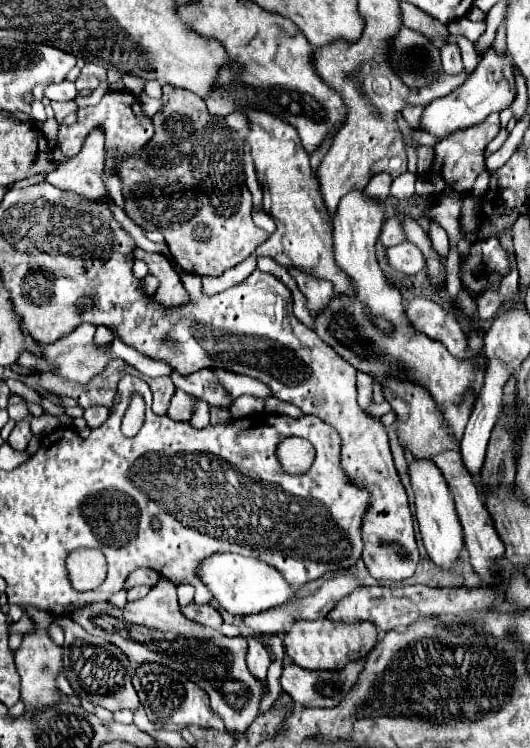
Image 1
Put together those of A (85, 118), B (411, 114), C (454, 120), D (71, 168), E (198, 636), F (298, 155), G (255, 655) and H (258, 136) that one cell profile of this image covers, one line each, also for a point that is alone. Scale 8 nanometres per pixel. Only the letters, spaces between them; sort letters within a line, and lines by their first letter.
A
B
C
D
E
F H
G

